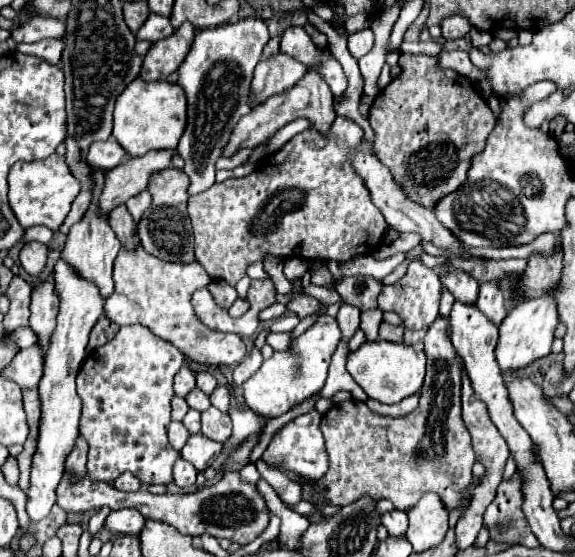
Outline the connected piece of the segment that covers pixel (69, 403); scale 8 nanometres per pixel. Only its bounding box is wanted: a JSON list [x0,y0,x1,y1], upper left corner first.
[26,260,104,522]

